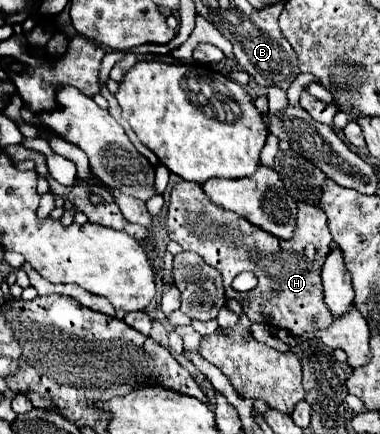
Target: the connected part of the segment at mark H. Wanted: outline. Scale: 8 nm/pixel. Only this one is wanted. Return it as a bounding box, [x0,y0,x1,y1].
[165,181,333,337]

